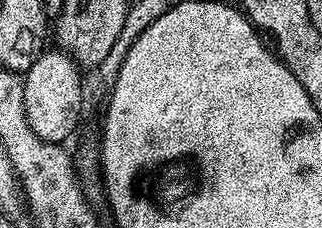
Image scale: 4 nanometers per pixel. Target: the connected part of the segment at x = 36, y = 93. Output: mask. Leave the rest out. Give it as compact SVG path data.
M60 51L42 52L23 75L23 107L29 126L41 139L60 145L77 129L81 117L81 73L73 58Z

